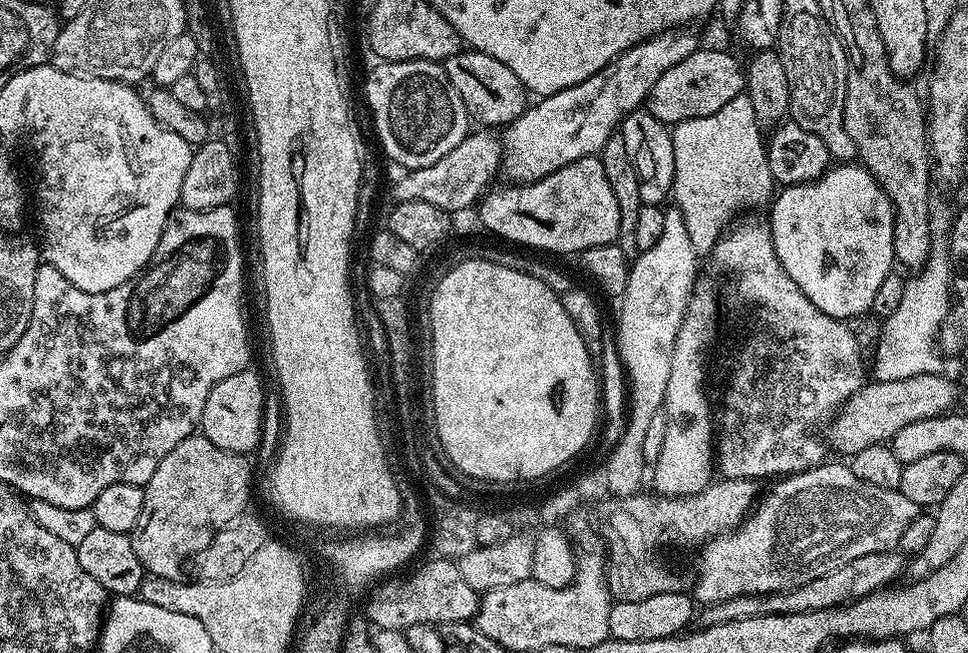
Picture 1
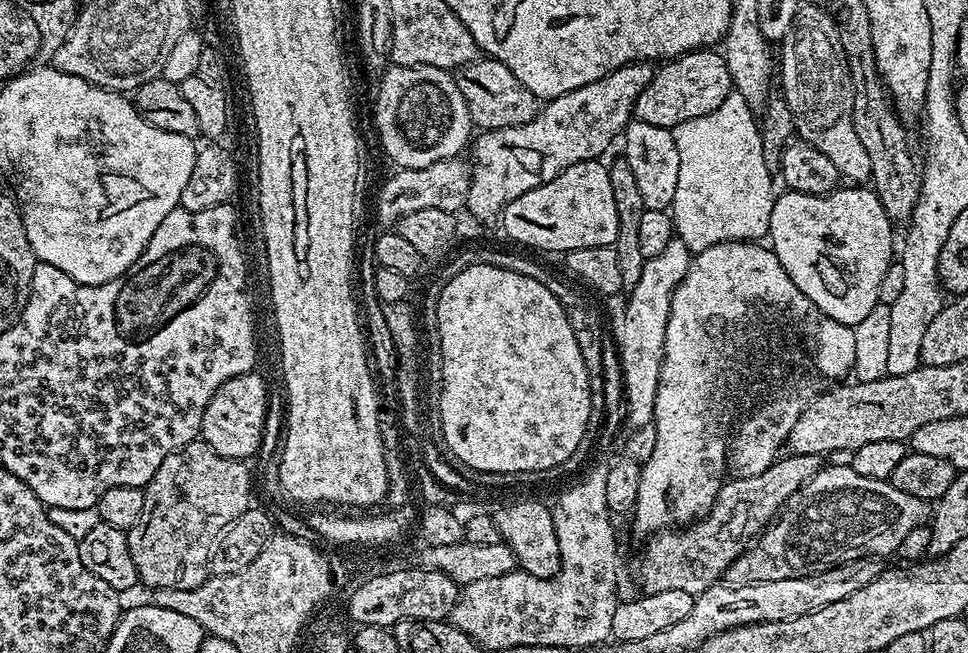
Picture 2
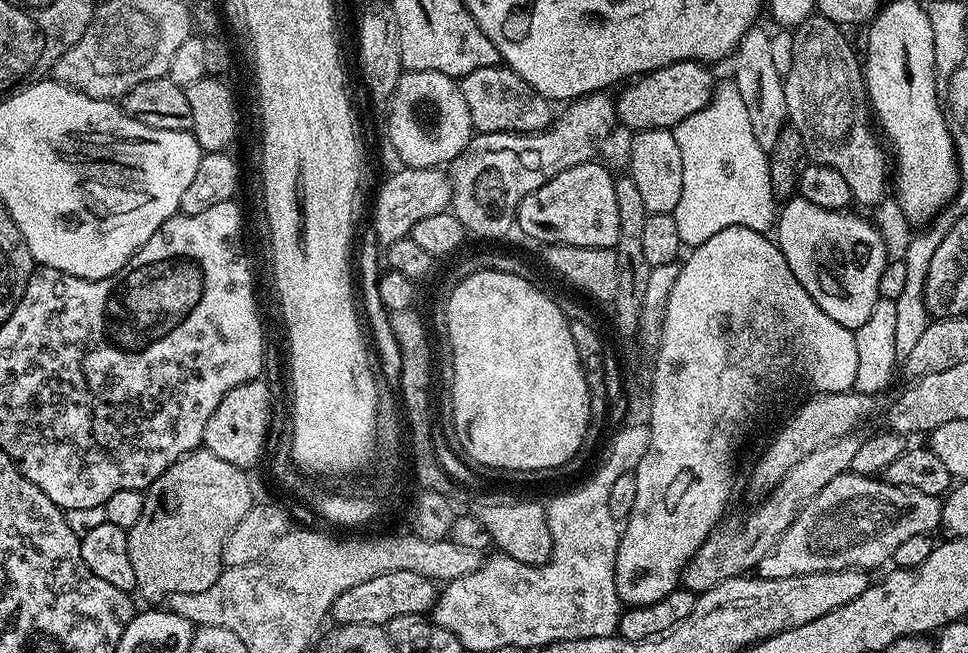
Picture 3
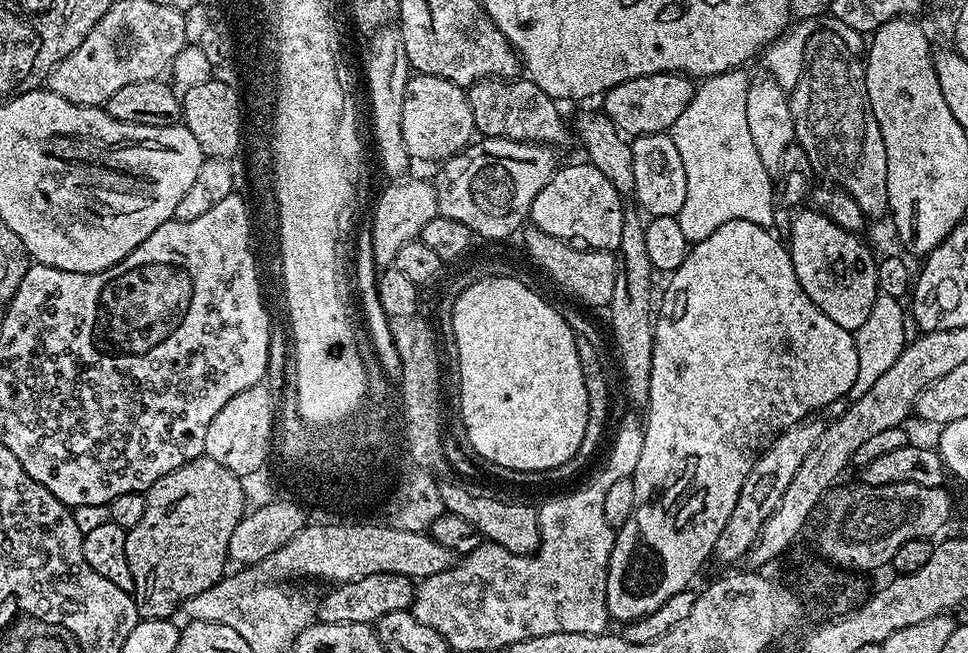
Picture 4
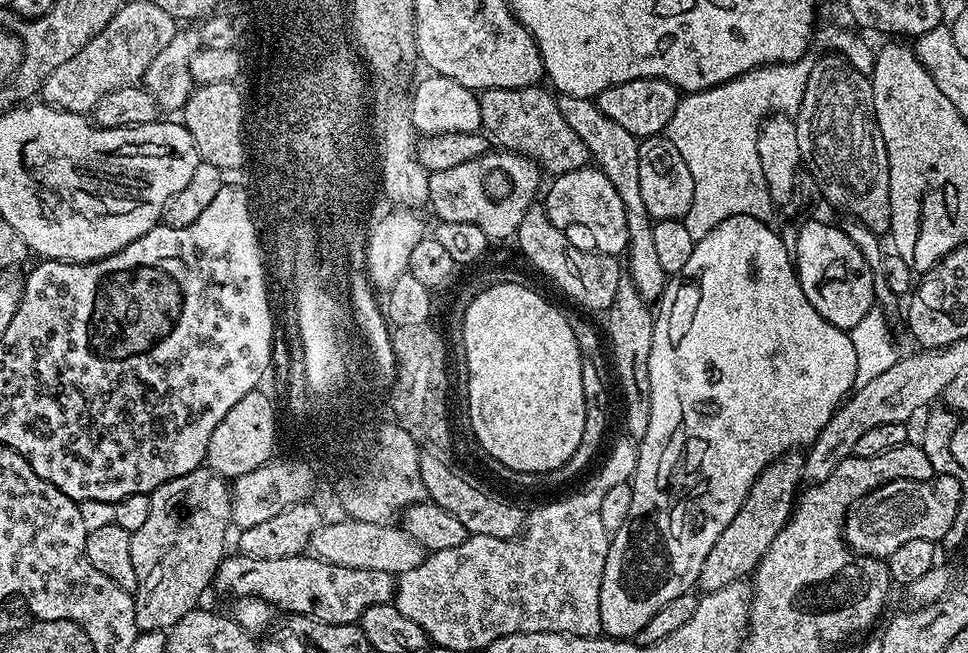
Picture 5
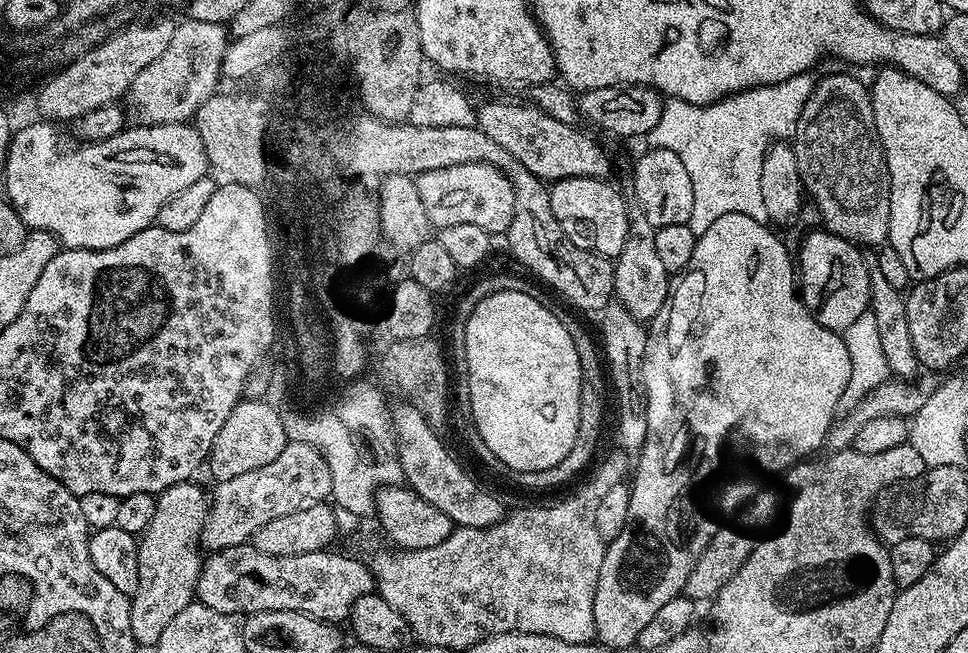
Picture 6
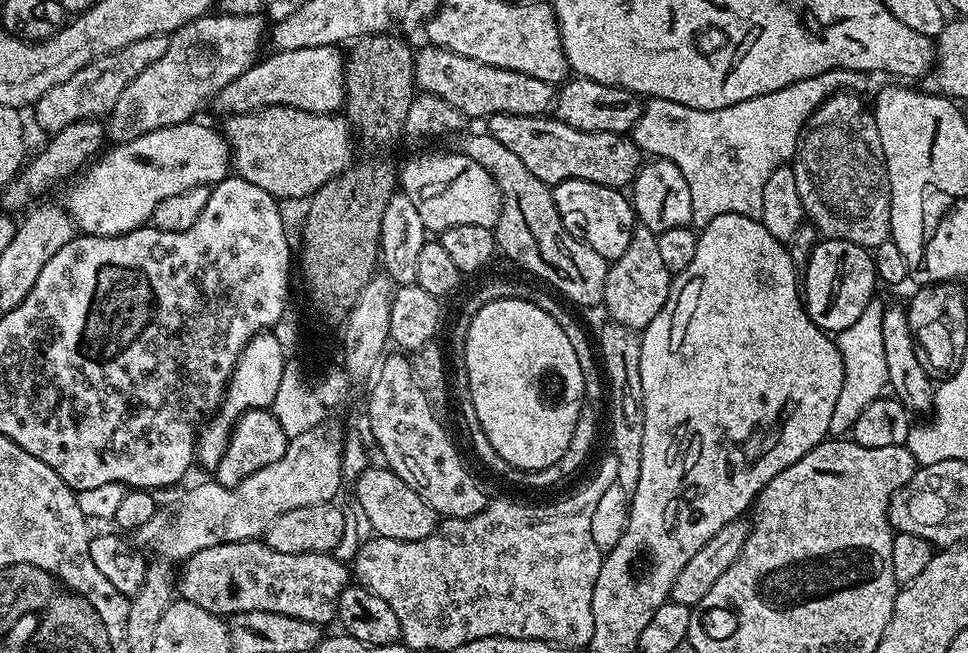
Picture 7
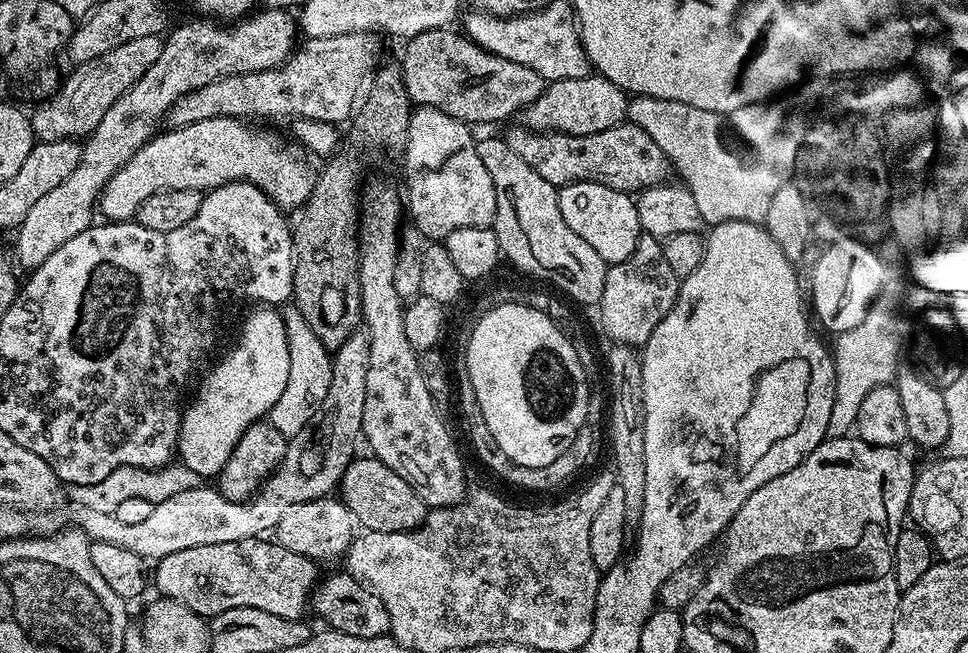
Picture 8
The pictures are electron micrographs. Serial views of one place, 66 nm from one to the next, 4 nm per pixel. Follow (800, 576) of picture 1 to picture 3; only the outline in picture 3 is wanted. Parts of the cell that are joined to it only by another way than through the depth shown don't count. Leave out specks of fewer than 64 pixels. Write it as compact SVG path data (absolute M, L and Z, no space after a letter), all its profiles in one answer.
M849 470L843 472L834 482L822 486L814 498L804 505L804 509L790 522L786 534L778 538L778 542L766 558L758 565L758 574L763 580L774 578L790 578L805 576L819 572L837 572L847 568L873 570L879 564L888 564L894 550L898 550L901 542L914 538L914 534L932 534L935 528L941 527L942 500L939 496L922 494L913 488L899 488L896 484L888 484L883 478L858 476Z

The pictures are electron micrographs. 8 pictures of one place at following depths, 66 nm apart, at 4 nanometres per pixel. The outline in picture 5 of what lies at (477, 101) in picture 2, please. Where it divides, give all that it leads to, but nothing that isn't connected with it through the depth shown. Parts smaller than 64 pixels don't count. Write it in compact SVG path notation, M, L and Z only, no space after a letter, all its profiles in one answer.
M547 87L485 88L478 97L480 127L497 149L516 152L533 160L545 173L552 172L553 177L573 172L589 163L587 146L574 130L570 130L566 118L562 118L558 110L556 96Z

